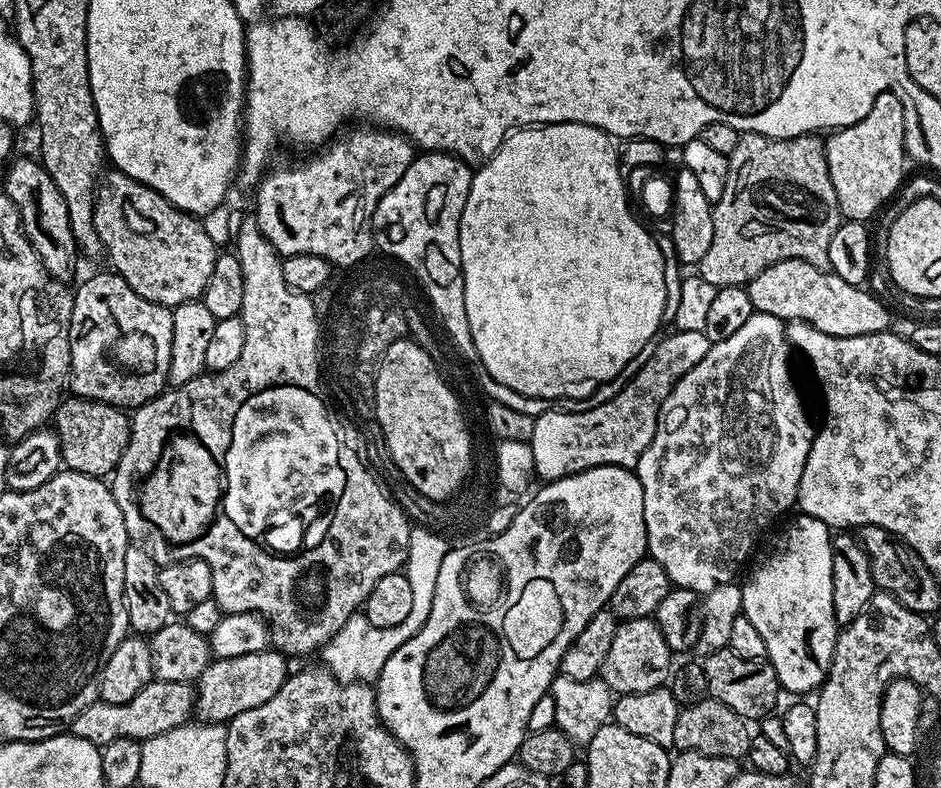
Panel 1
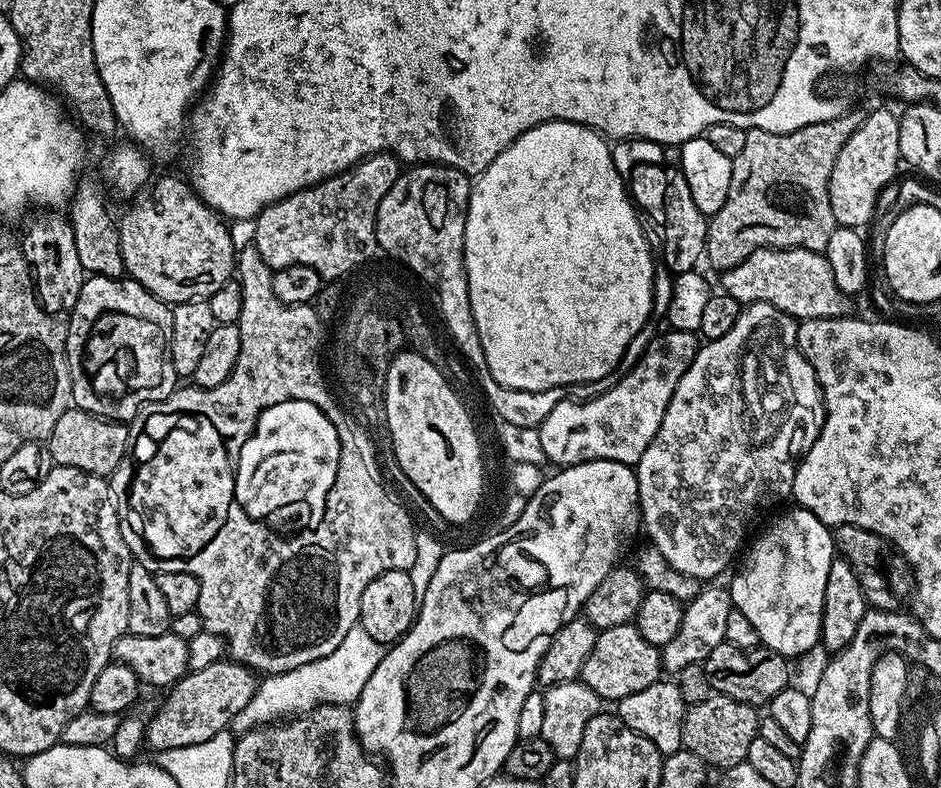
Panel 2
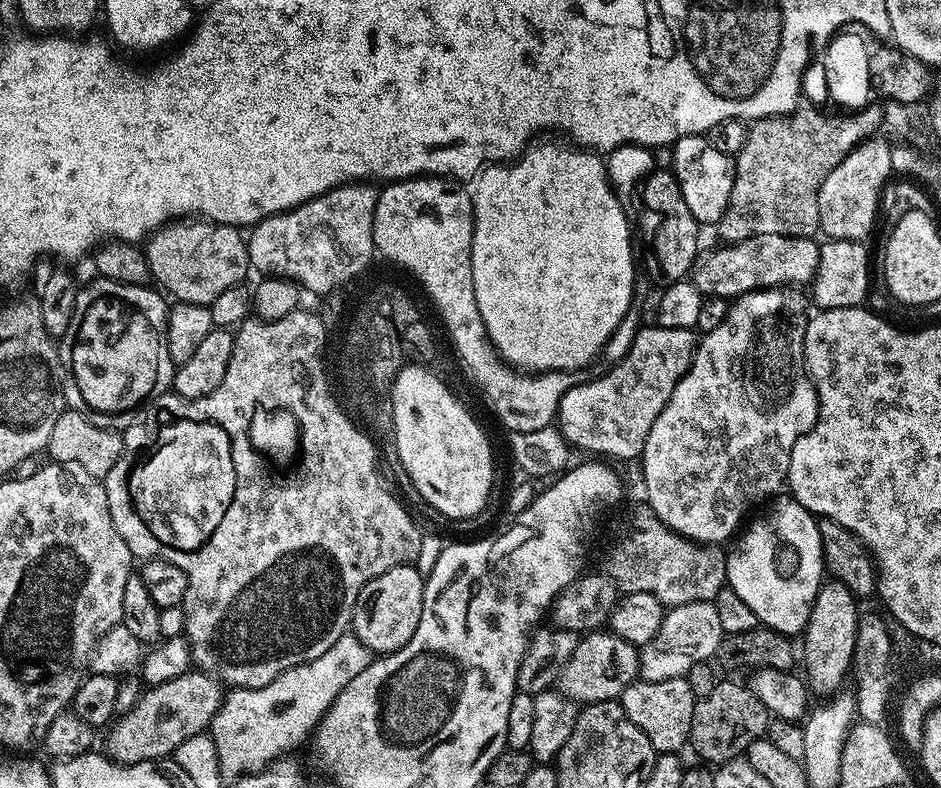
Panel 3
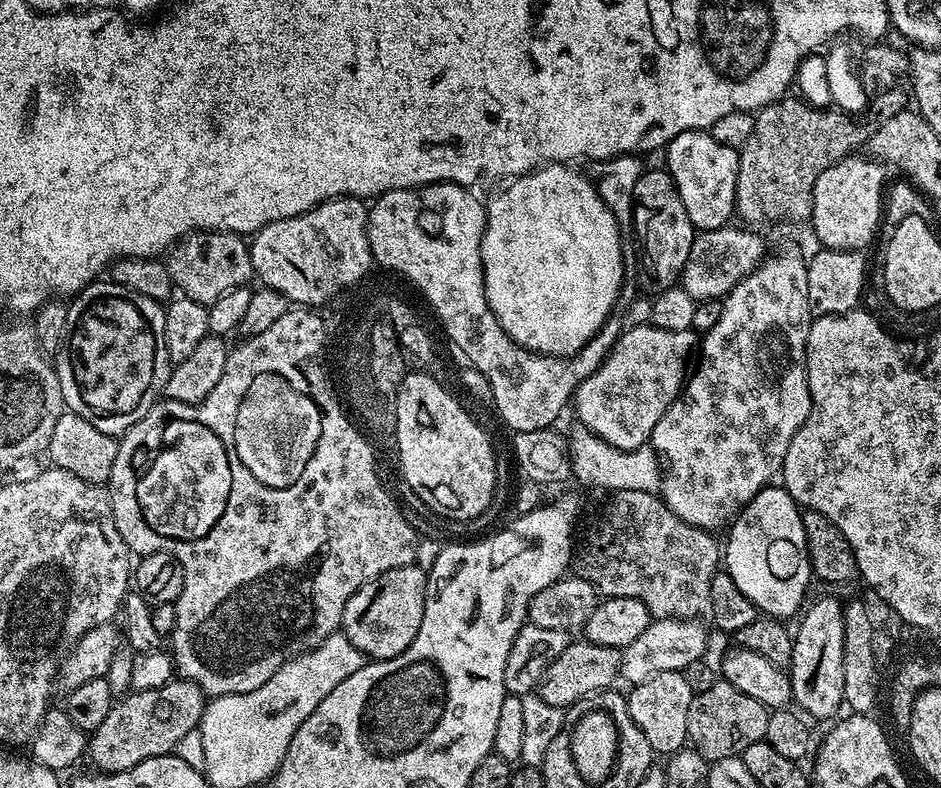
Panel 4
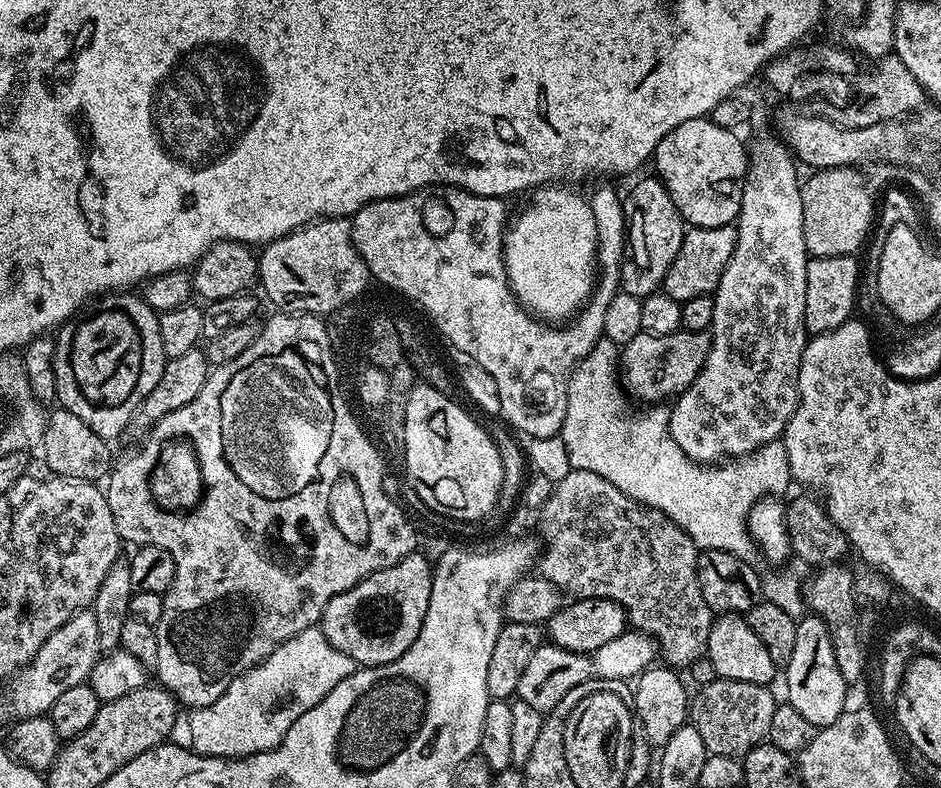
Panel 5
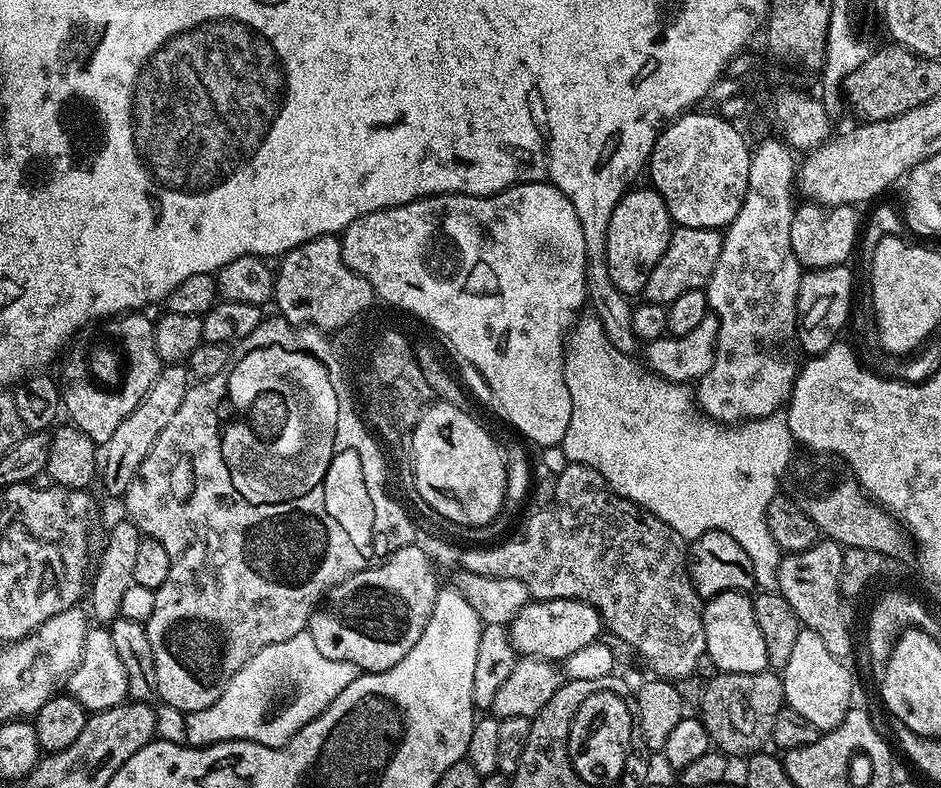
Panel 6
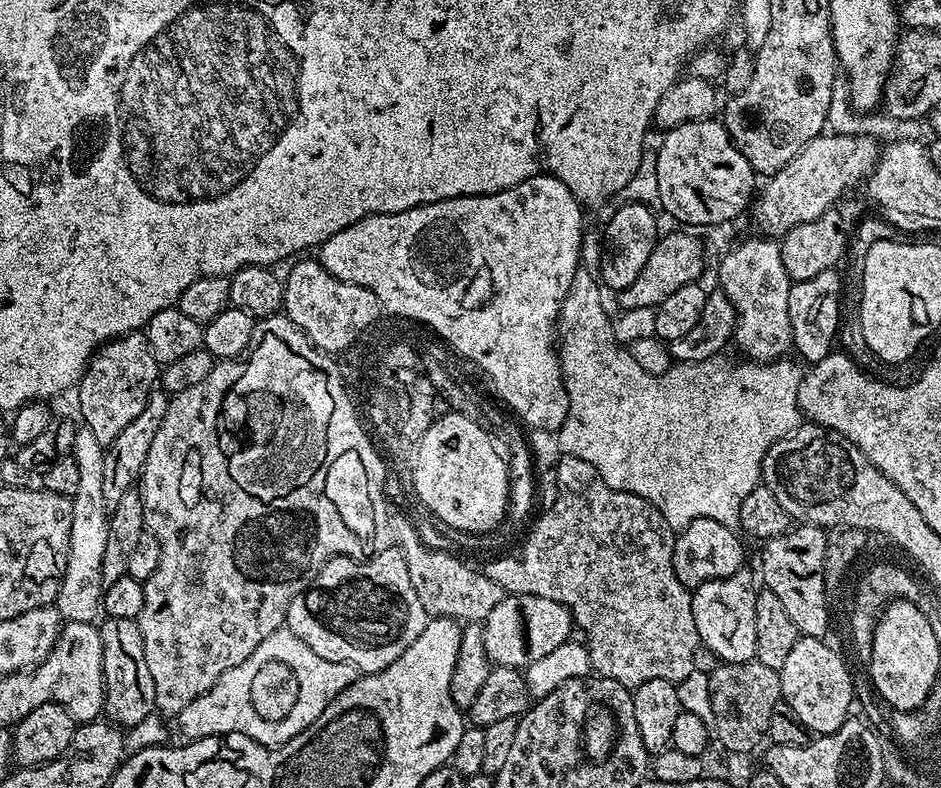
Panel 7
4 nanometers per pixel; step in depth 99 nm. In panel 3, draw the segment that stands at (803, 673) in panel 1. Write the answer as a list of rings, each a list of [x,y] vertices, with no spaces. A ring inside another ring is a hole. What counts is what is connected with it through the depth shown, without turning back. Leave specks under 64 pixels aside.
[[[794,499],[779,500],[765,516],[758,517],[752,525],[749,523],[731,545],[732,553],[729,551],[726,556],[726,584],[754,610],[763,627],[796,638],[808,625],[814,598],[818,598],[820,585],[826,580],[824,551],[817,517]]]

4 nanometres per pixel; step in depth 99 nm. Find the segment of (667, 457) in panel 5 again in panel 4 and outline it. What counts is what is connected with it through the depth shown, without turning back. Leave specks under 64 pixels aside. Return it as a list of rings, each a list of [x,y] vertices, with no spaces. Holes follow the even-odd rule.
[[[576,426],[567,437],[571,475],[584,484],[593,484],[596,488],[608,488],[609,493],[622,490],[642,490],[643,492],[656,492],[660,487],[662,464],[651,447],[635,448],[627,452],[610,446],[602,438],[583,426]]]

